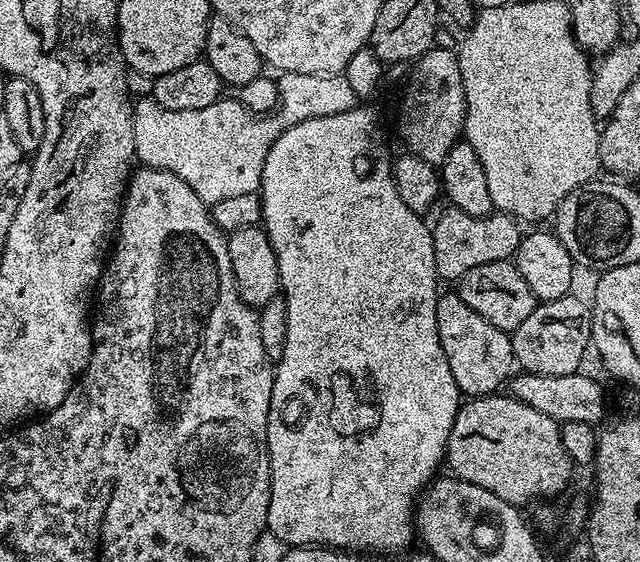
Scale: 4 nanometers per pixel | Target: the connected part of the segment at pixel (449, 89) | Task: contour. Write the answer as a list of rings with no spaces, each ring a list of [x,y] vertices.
[[[433,47],[413,63],[398,112],[398,132],[413,155],[434,166],[443,163],[449,150],[463,135],[466,100],[456,55]]]

